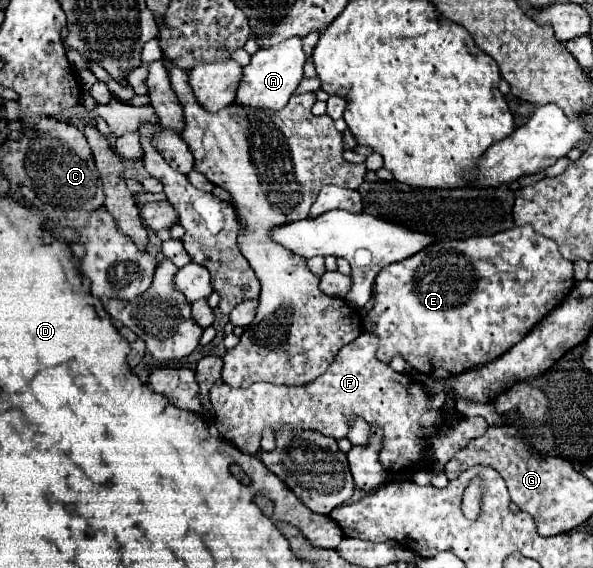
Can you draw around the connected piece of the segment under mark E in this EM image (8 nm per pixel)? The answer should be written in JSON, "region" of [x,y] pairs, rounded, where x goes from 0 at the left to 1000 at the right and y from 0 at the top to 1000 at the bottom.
{"region":[[[894,396],[867,400],[826,417],[739,424],[681,460],[651,467],[637,481],[631,495],[631,540],[624,548],[624,565],[631,569],[627,586],[637,593],[634,629],[644,639],[658,639],[664,625],[675,625],[702,653],[732,667],[820,643],[884,597],[914,558],[954,526],[968,498],[965,463],[944,452],[931,421],[907,414]]]}

